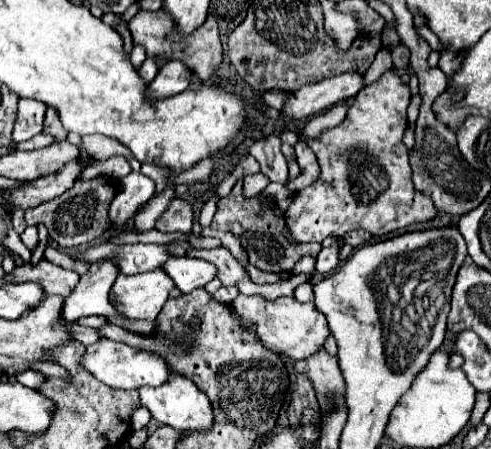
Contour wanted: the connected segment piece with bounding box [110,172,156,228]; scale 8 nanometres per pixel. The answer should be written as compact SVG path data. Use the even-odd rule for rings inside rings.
M130 172L128 176L124 176L120 180L118 194L114 196L110 204L112 228L122 226L134 212L138 212L138 208L154 196L154 190L156 190L154 180L150 180L144 174Z

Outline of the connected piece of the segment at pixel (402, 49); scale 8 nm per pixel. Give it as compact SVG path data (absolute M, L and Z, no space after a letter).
M398 44L398 46L392 50L394 68L408 68L408 58L410 58L410 50L408 50L404 44Z

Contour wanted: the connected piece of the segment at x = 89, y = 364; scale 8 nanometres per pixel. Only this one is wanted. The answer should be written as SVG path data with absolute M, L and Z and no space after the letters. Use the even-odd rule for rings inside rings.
M98 340L86 348L82 366L94 374L100 382L104 382L110 388L120 388L120 390L136 390L142 386L160 386L164 380L168 380L168 362L162 356L156 356L156 352L148 350L138 350L120 342L112 340Z

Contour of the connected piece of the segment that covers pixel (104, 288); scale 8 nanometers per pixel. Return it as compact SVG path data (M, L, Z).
M104 260L102 264L92 264L88 274L80 276L80 282L64 298L64 322L76 322L82 316L100 314L100 316L112 316L116 310L108 302L108 292L118 276L116 264L112 260Z

